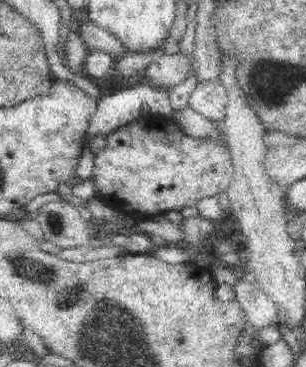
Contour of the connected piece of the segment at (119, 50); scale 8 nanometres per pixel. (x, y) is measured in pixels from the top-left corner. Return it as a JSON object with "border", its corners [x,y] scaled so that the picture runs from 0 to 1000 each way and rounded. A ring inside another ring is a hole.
{"border":[[[291,57],[281,63],[255,63],[255,87],[261,109],[278,128],[301,139],[333,136],[379,161],[402,153],[415,142],[405,117],[369,98],[350,79],[317,71],[310,63]]]}

